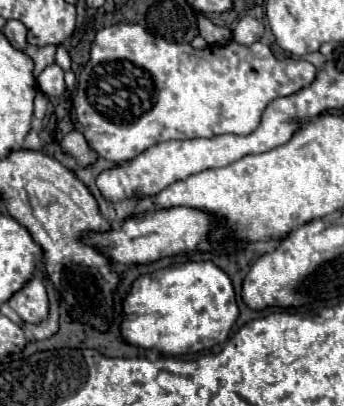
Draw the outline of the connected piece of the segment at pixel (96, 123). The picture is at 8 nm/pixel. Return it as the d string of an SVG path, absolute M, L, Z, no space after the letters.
M117 23L101 29L91 45L91 59L81 71L77 91L71 101L73 117L77 121L75 127L79 131L83 129L89 145L103 159L125 163L141 155L145 149L171 139L215 137L223 133L249 135L257 129L267 103L301 91L315 81L315 75L317 67L309 61L279 61L273 57L271 49L259 41L249 47L229 41L225 45L195 49L187 43L171 43L163 37L155 37L141 25Z

